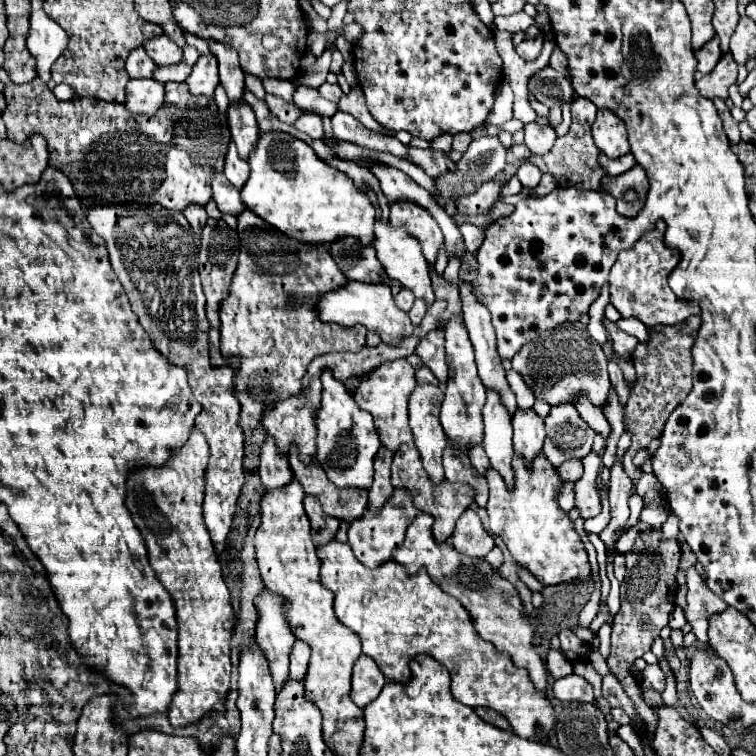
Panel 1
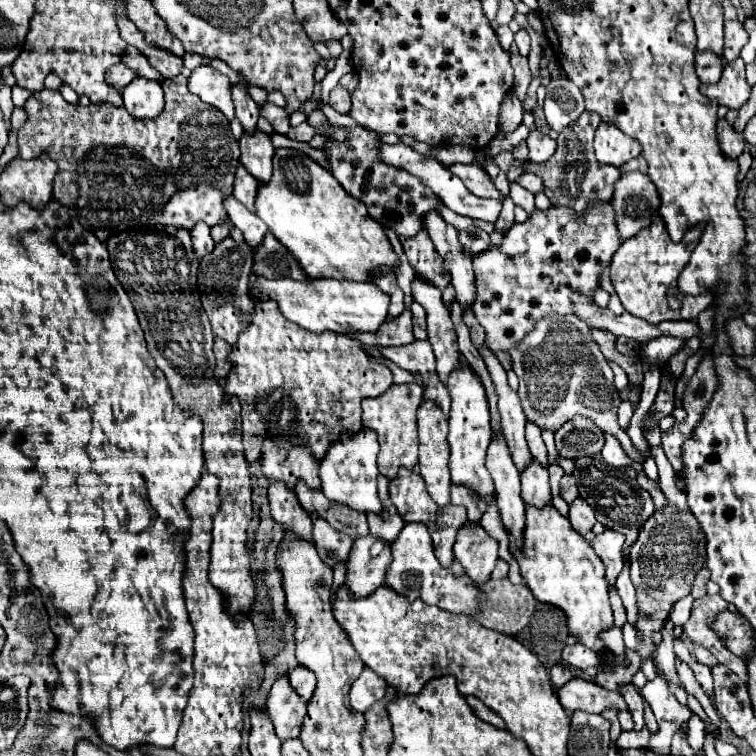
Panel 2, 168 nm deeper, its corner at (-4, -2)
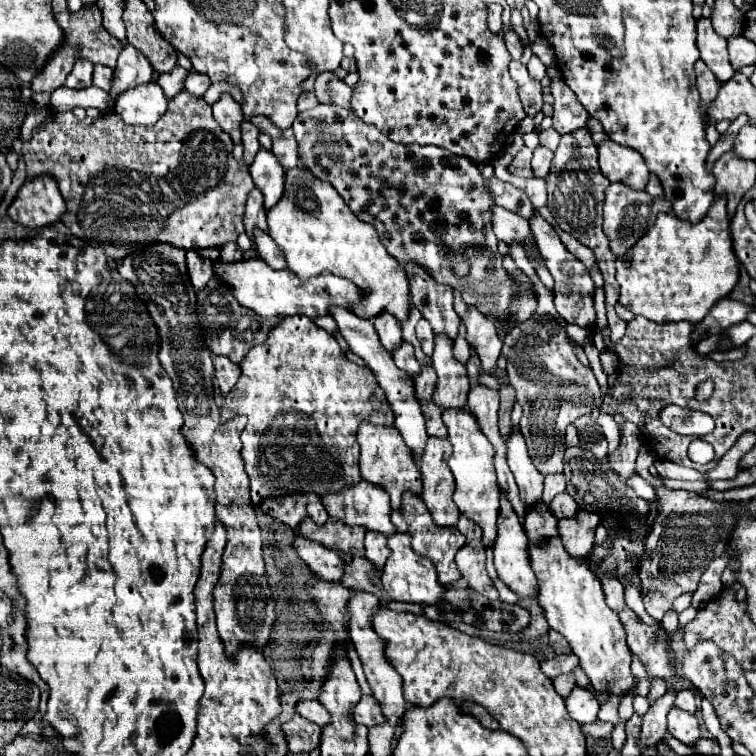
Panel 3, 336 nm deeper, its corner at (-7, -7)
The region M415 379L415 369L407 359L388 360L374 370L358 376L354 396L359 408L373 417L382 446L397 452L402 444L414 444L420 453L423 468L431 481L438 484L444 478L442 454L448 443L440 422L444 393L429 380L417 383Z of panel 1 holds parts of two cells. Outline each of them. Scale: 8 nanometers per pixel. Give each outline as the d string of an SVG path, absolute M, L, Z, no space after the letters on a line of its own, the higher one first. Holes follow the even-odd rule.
M405 358L388 360L374 370L358 376L355 400L359 408L373 417L382 446L394 452L397 452L402 444L414 444L414 435L409 426L408 401L413 389L418 385L415 379L415 369Z
M431 381L426 383L418 383L413 389L408 401L409 426L414 435L414 447L417 447L423 468L429 474L433 483L441 483L444 478L444 468L442 464L442 454L445 446L447 446L447 435L444 434L443 427L440 422L441 406L444 401L444 393Z

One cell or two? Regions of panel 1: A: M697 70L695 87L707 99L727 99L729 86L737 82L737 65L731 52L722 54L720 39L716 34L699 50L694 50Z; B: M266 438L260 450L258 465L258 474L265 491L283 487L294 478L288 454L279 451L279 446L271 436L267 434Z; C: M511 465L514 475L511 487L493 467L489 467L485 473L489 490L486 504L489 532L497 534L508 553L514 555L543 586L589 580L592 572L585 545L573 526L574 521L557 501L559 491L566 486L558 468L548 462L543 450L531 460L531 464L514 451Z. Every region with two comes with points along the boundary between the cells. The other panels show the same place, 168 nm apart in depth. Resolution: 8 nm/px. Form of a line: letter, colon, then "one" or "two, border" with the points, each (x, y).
A: two, border (722, 54), (709, 72), (703, 73), (697, 70)
B: one
C: one

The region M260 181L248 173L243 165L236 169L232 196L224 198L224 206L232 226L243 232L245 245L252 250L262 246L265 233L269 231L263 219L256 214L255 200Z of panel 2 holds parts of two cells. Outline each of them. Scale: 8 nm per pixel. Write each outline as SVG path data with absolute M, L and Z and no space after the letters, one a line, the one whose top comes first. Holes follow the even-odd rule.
M239 165L236 169L232 196L235 196L235 199L245 205L252 213L256 213L255 200L259 186L260 181L256 181L255 177L252 177L243 165Z
M235 196L224 198L224 206L232 226L238 227L243 232L245 245L252 250L262 246L265 233L269 231L265 221L256 213L249 211L245 205L235 199Z

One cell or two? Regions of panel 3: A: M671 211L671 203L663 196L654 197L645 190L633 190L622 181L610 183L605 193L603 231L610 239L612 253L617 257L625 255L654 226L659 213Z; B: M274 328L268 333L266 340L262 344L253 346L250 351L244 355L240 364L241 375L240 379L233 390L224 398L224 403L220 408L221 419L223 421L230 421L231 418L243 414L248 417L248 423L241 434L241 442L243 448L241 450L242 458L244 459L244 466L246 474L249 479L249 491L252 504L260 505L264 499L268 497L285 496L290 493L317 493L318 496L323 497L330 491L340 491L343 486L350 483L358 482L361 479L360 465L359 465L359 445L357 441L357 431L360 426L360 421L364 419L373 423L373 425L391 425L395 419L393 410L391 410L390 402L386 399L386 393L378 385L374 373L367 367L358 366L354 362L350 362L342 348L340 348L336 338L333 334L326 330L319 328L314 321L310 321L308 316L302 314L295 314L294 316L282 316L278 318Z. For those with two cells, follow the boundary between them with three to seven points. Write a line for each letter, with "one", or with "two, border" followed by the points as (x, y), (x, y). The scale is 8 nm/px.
A: one
B: one

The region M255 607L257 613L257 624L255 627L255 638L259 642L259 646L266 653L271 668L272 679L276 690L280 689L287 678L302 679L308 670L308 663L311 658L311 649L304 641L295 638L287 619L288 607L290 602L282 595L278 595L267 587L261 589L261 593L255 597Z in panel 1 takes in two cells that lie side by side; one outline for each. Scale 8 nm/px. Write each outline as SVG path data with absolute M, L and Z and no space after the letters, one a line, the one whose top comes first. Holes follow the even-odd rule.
M263 587L261 593L255 597L254 604L257 613L259 613L255 627L255 638L257 638L261 649L266 653L269 668L271 668L272 679L276 690L278 690L290 676L290 653L296 640L286 616L290 602L282 597L282 595L267 590L267 587Z
M296 639L290 653L290 677L292 679L304 678L310 658L311 649L308 647L308 644Z

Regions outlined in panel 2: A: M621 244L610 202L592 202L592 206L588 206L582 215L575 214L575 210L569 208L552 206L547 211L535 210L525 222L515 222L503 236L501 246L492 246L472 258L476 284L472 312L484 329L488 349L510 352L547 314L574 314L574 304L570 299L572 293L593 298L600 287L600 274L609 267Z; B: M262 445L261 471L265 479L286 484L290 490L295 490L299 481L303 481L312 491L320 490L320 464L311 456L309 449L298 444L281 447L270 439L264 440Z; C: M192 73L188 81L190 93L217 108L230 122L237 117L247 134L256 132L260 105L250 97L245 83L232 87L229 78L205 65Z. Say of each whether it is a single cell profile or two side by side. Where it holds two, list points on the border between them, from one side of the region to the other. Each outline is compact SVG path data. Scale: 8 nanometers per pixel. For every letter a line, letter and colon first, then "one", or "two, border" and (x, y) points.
A: one
B: one
C: two, border (232, 87), (230, 92), (236, 116)

